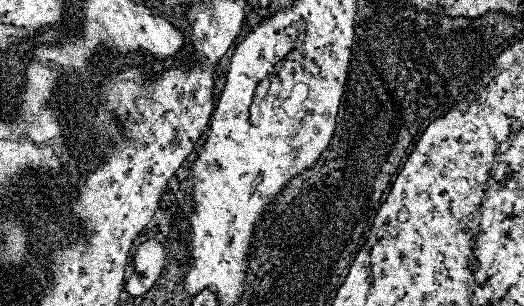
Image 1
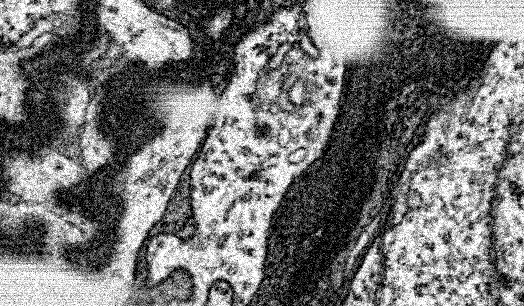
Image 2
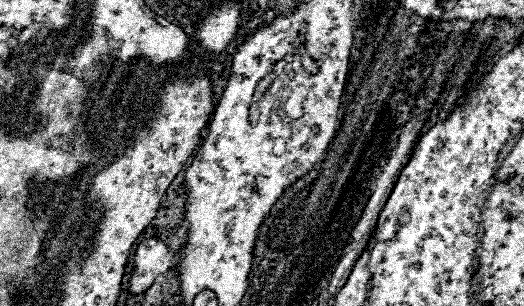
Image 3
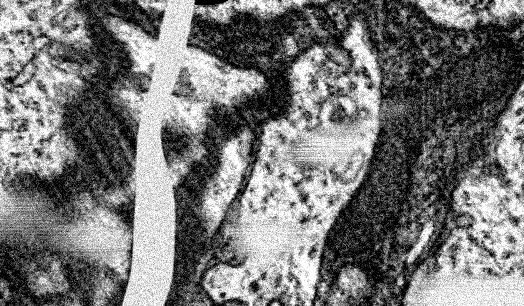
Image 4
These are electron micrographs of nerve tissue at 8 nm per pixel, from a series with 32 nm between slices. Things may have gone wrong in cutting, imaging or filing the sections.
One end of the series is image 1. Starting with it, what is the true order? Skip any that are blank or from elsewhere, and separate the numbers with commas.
1, 3, 2, 4

